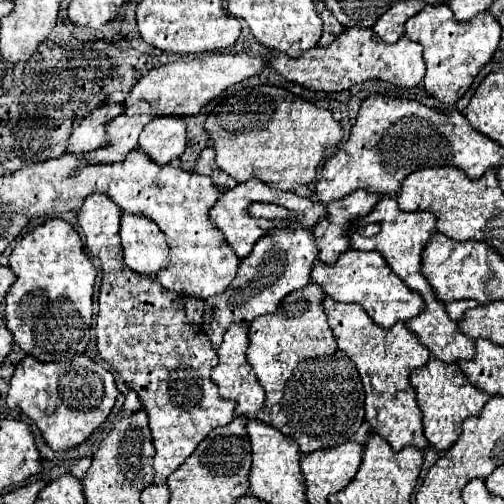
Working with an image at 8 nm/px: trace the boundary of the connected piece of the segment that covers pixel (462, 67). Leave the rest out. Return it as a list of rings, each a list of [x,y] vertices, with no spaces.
[[[426,4],[406,24],[406,36],[424,46],[426,92],[444,104],[456,104],[472,86],[480,68],[494,56],[500,42],[500,32],[500,22],[490,12],[480,12],[472,20],[460,22],[454,18],[448,4]]]

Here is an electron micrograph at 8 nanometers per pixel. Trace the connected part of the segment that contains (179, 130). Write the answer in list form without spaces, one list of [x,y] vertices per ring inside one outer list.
[[[158,116],[140,134],[140,150],[154,162],[170,162],[186,150],[186,122],[182,116]]]

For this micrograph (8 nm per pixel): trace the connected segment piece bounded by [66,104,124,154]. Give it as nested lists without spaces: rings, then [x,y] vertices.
[[[100,104],[72,130],[68,150],[74,154],[86,154],[108,144],[106,124],[124,112],[124,104]]]

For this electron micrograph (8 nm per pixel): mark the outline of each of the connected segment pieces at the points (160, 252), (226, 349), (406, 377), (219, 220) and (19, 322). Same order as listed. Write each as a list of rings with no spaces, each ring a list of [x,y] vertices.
[[[122,214],[120,240],[126,266],[140,274],[156,278],[160,270],[168,268],[170,248],[164,232],[148,218]]]
[[[232,324],[226,330],[224,340],[218,348],[218,364],[212,368],[212,382],[216,382],[222,398],[236,402],[238,416],[244,416],[244,414],[252,416],[264,404],[264,388],[260,386],[254,370],[246,360],[246,350],[248,350],[248,328],[244,324]]]
[[[326,296],[322,306],[338,348],[350,356],[360,372],[366,392],[366,420],[370,422],[372,430],[386,438],[394,450],[404,446],[426,448],[428,440],[422,434],[422,412],[416,404],[410,372],[430,360],[430,350],[420,344],[420,340],[406,328],[404,322],[396,322],[392,328],[382,328],[366,314],[360,304],[342,304]]]
[[[250,178],[250,180],[242,182],[242,184],[236,184],[234,188],[220,188],[220,198],[218,198],[216,204],[210,208],[210,220],[220,228],[220,232],[224,234],[224,240],[228,242],[228,246],[234,250],[234,254],[236,254],[238,258],[248,256],[250,250],[252,250],[252,246],[254,246],[254,242],[256,242],[260,236],[272,232],[274,228],[286,228],[286,224],[288,224],[288,226],[296,226],[296,220],[288,220],[288,222],[286,222],[286,220],[250,218],[248,212],[246,212],[246,208],[248,208],[252,202],[272,202],[272,204],[276,204],[276,206],[288,208],[288,210],[300,214],[302,218],[300,218],[298,222],[302,222],[302,224],[308,226],[308,228],[314,228],[314,224],[318,222],[318,218],[324,216],[324,212],[326,212],[326,206],[324,206],[324,204],[312,204],[308,198],[302,198],[302,196],[298,196],[298,194],[294,194],[294,192],[284,192],[284,190],[272,188],[272,186],[268,186],[266,182],[262,182],[262,180],[258,180],[258,178]]]
[[[44,220],[18,240],[10,254],[10,270],[16,274],[16,282],[6,294],[6,326],[14,334],[14,342],[26,354],[42,362],[64,362],[76,354],[82,354],[90,340],[96,268],[84,254],[80,234],[66,220]]]

